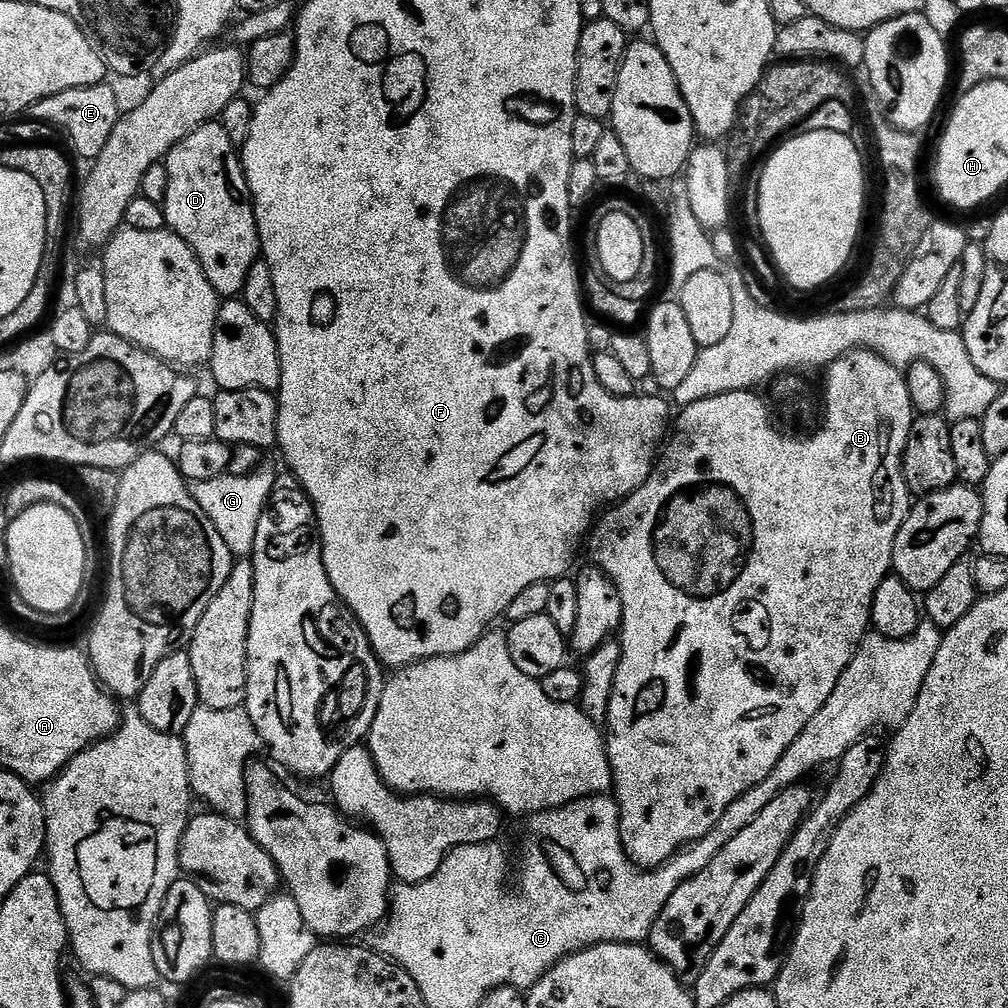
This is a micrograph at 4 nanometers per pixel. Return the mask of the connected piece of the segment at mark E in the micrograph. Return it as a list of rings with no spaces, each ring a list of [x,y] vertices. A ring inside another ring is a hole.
[[[111,83],[95,84],[85,88],[75,88],[74,90],[62,90],[62,94],[54,94],[50,98],[42,98],[37,104],[32,105],[30,116],[36,120],[41,120],[44,124],[49,124],[52,128],[57,128],[64,136],[72,139],[72,148],[81,156],[85,162],[95,160],[98,154],[102,154],[102,146],[110,142],[110,134],[114,134],[114,126],[120,121],[122,107],[116,101],[116,92],[110,86]]]

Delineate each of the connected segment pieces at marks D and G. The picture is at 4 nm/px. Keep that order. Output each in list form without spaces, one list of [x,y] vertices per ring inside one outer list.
[[[219,122],[203,124],[191,132],[182,142],[178,142],[168,152],[163,161],[168,175],[166,198],[163,202],[164,223],[196,255],[210,286],[221,298],[236,298],[244,291],[246,274],[250,266],[258,262],[261,255],[260,235],[256,229],[256,215],[252,209],[252,198],[248,195],[248,183],[244,177],[241,157],[234,151],[230,138],[222,130]]]
[[[260,466],[248,476],[225,474],[191,485],[190,491],[194,502],[198,502],[198,506],[204,512],[204,517],[212,523],[214,530],[218,530],[222,542],[226,542],[233,557],[251,557],[254,534],[258,534],[258,518],[262,518],[264,509],[268,507],[268,499],[276,478],[275,471],[271,472],[266,466]]]

